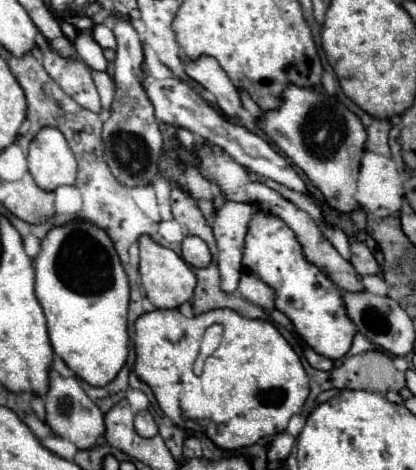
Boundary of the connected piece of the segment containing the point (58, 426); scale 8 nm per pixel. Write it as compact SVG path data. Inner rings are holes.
M51 371L51 385L49 393L45 395L45 409L47 425L51 427L51 431L61 439L71 441L77 449L89 449L89 445L97 445L99 437L105 435L105 417L101 409L85 395L75 377L63 379L59 377L59 373Z

